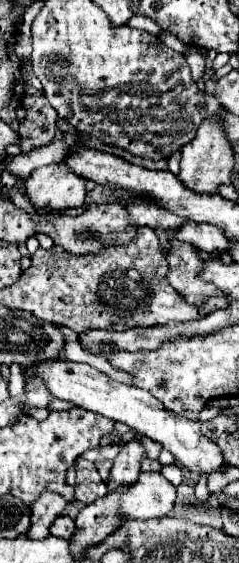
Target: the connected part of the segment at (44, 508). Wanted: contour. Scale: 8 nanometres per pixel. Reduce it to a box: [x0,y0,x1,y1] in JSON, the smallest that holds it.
[27,491,65,539]

